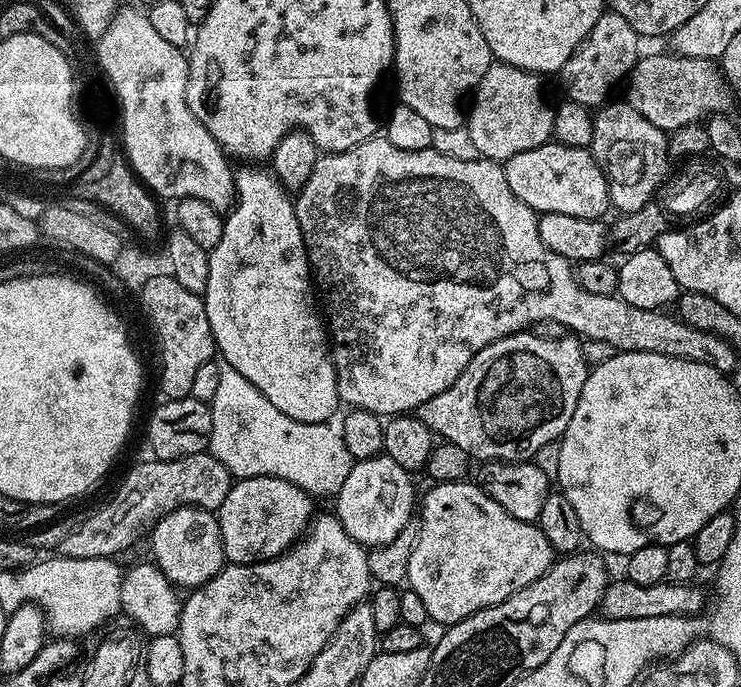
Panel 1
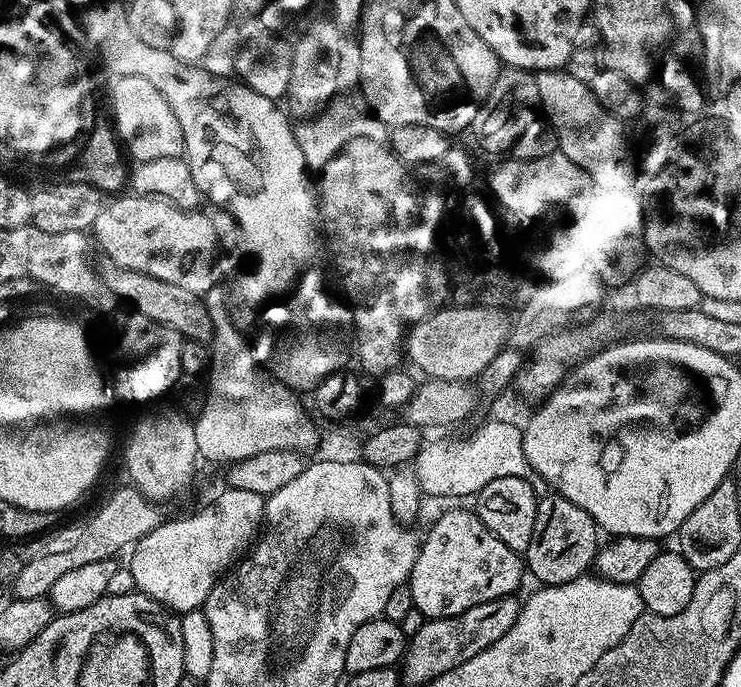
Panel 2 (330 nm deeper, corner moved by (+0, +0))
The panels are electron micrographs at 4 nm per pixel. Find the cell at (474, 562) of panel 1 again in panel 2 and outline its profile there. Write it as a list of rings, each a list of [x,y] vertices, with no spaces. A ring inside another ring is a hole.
[[[452,508],[432,524],[428,537],[420,544],[420,553],[406,583],[412,592],[412,606],[425,618],[437,620],[470,610],[482,602],[511,596],[520,579],[526,576],[521,553],[502,542],[476,516],[475,511]]]

